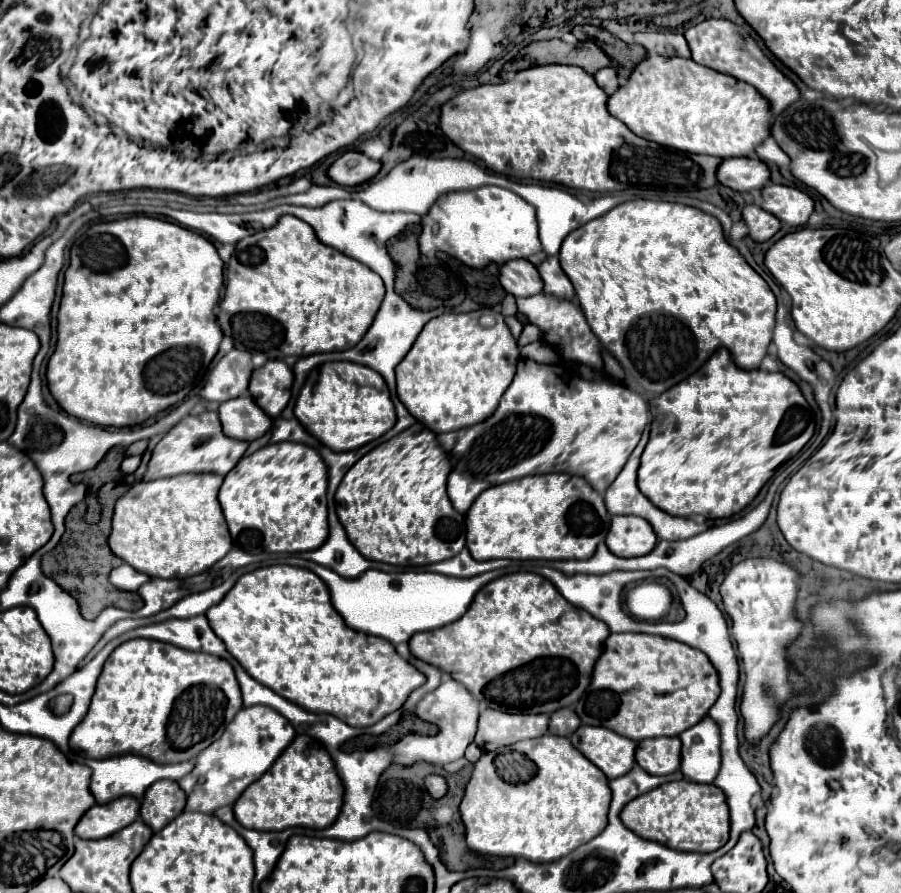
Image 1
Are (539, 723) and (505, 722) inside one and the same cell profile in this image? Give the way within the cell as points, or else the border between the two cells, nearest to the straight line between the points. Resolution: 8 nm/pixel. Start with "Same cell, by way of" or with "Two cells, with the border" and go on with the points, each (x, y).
Same cell, by way of (534, 732)

